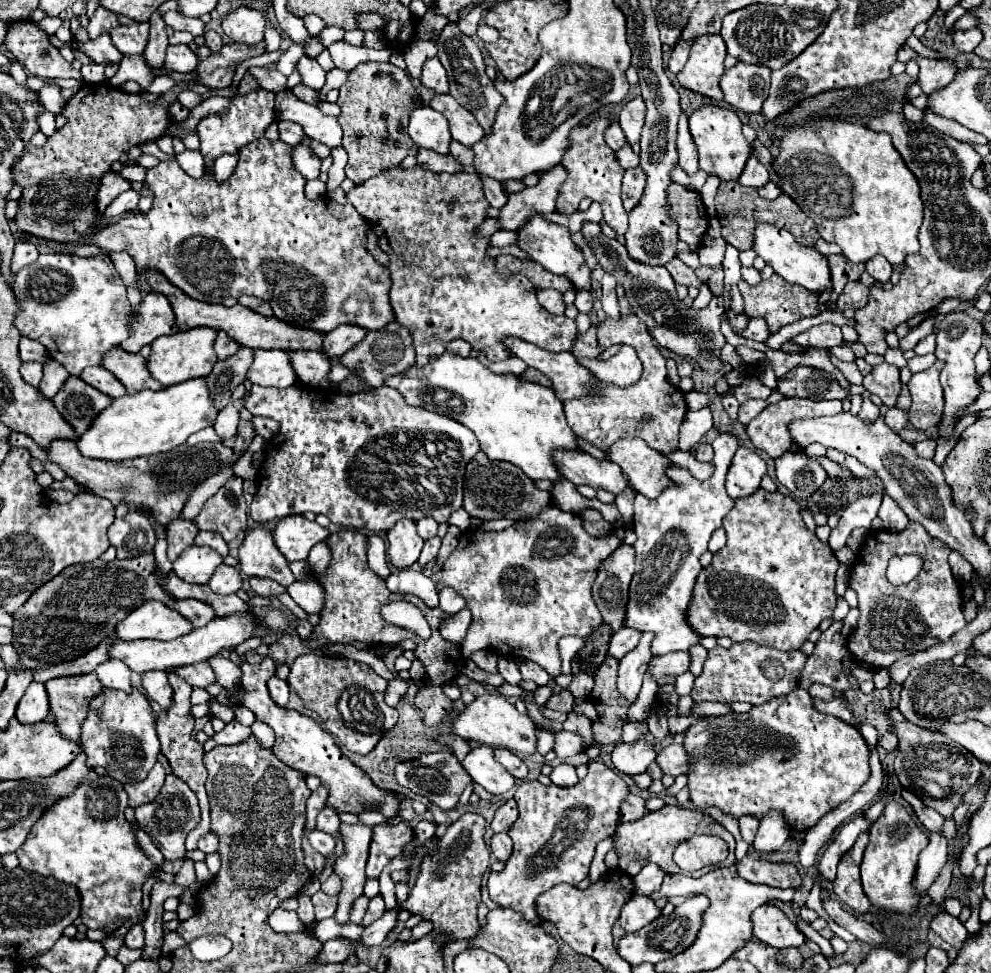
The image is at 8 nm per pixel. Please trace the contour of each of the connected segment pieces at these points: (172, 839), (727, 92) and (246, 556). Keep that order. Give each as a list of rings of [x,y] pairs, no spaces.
[[[173,773],[167,775],[165,785],[161,787],[161,791],[153,803],[145,803],[135,809],[135,817],[137,817],[139,825],[147,831],[147,835],[153,839],[157,849],[163,853],[163,857],[171,859],[171,861],[185,859],[185,853],[187,853],[185,837],[201,821],[197,795],[187,787],[187,783],[181,783],[181,779],[177,779],[177,775],[173,775]]]
[[[737,63],[721,77],[721,89],[725,101],[745,113],[759,113],[769,95],[771,69],[761,65]]]
[[[265,527],[253,529],[239,547],[241,571],[249,577],[265,577],[289,587],[295,577],[287,567],[287,559],[273,545],[273,535]]]

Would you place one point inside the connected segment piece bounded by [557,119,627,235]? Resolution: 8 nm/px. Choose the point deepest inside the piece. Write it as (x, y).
(594, 172)

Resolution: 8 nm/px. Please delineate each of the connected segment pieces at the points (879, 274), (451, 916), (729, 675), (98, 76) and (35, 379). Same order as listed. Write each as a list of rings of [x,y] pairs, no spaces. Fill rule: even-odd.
[[[881,255],[869,259],[869,261],[865,263],[865,267],[867,267],[867,273],[869,273],[875,281],[879,281],[879,283],[887,283],[887,281],[891,279],[893,267],[891,267],[891,263],[889,263],[885,257],[881,257]]]
[[[465,813],[459,821],[455,821],[447,833],[439,839],[439,849],[425,859],[425,863],[421,865],[421,871],[415,879],[415,887],[411,887],[409,897],[403,905],[403,909],[411,911],[413,915],[421,915],[423,919],[433,921],[435,931],[451,935],[453,939],[469,939],[473,935],[477,935],[479,931],[479,923],[477,923],[477,909],[481,905],[481,881],[483,875],[489,867],[489,847],[485,845],[483,837],[485,837],[485,817],[479,813]]]
[[[751,641],[733,643],[729,649],[717,645],[709,651],[703,673],[695,679],[691,697],[695,701],[747,701],[751,705],[761,705],[773,697],[797,689],[805,663],[807,655],[801,651],[783,653],[777,649],[761,647]]]
[[[93,63],[93,65],[83,65],[79,71],[81,71],[81,75],[83,75],[83,79],[85,79],[87,83],[101,83],[101,81],[105,81],[103,69],[105,69],[105,67]]]
[[[23,363],[21,365],[21,377],[33,385],[33,387],[39,387],[41,379],[43,379],[43,365],[41,363]]]

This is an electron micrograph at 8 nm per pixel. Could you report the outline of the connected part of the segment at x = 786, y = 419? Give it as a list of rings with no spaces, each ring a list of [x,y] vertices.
[[[785,397],[781,403],[777,405],[767,405],[765,411],[761,411],[759,417],[755,417],[749,425],[747,425],[747,435],[751,439],[751,443],[765,451],[767,455],[771,455],[773,459],[781,457],[789,445],[791,445],[791,435],[787,431],[787,425],[793,419],[811,419],[811,417],[823,417],[823,415],[837,415],[841,413],[841,401],[811,401],[811,399],[801,399],[801,397]]]

